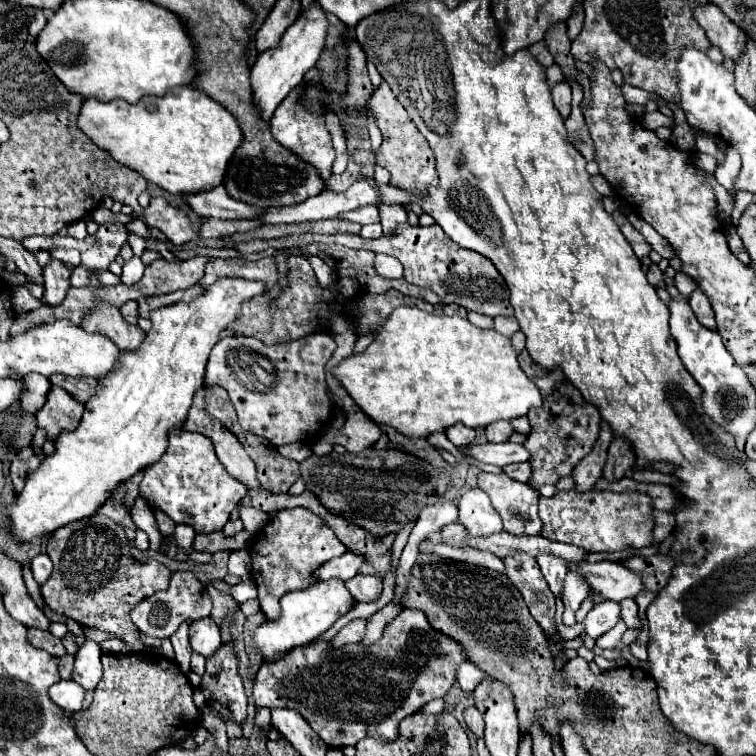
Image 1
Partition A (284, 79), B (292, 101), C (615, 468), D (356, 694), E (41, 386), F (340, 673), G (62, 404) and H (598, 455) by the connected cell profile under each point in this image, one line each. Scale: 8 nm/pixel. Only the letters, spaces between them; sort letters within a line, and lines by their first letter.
A
B
C
D F
E
G
H

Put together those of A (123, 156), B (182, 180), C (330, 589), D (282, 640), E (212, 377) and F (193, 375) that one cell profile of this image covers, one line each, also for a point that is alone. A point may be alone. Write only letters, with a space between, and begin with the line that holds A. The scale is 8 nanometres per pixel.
A B
C D
E
F

